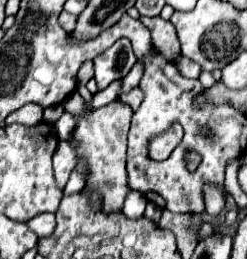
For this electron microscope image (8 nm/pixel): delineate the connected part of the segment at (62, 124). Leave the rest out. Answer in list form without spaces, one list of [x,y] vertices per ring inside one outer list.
[[[64,112],[64,116],[56,122],[56,132],[58,132],[58,136],[62,140],[68,140],[68,136],[72,134],[72,130],[74,130],[74,116],[68,114],[68,112]]]

